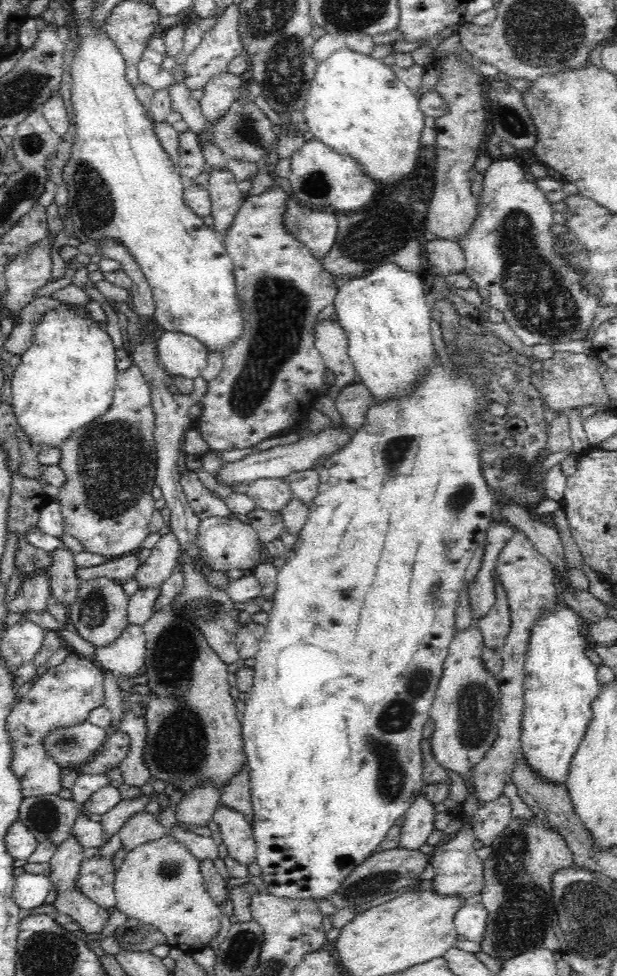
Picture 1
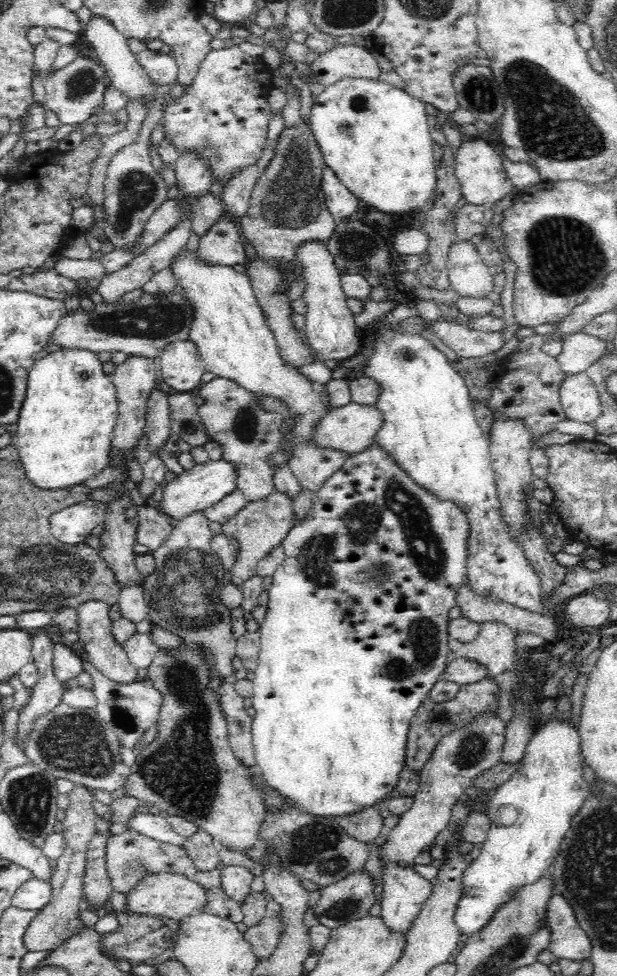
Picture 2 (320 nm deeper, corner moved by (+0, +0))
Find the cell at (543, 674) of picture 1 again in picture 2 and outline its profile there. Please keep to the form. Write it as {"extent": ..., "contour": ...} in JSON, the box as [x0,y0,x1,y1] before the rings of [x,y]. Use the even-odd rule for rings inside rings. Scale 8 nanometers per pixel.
{"extent":[454,718,592,934],"contour":[[[554,718],[534,728],[516,772],[495,790],[486,810],[491,820],[487,840],[463,876],[466,892],[454,915],[461,934],[476,934],[520,885],[550,873],[572,819],[592,793],[590,784],[582,778],[582,748],[578,740],[578,729]],[[505,806],[512,806],[518,818],[511,826],[498,826],[498,812]]]}

